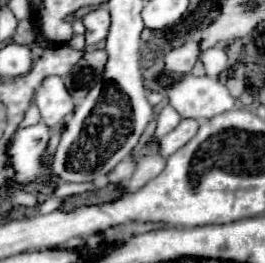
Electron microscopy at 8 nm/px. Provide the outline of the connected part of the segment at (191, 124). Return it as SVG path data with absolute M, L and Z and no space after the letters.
M182 119L180 125L170 131L168 135L164 135L160 141L158 141L158 153L162 157L170 157L174 151L178 151L180 147L184 147L198 131L198 121L194 119Z

